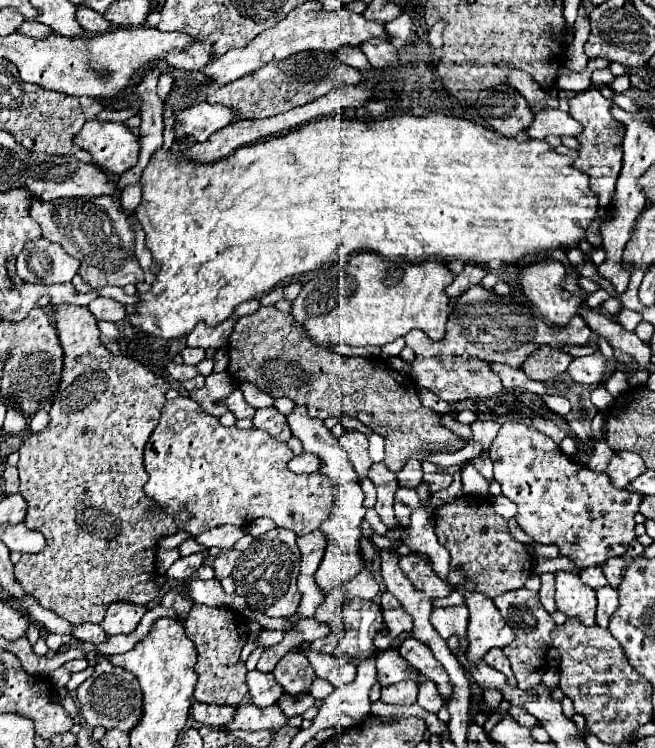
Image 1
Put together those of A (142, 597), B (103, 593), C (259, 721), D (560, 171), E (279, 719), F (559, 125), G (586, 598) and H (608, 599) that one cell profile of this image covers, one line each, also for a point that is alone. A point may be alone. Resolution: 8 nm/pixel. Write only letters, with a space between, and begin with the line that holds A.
A B
C E
D
F
G
H

